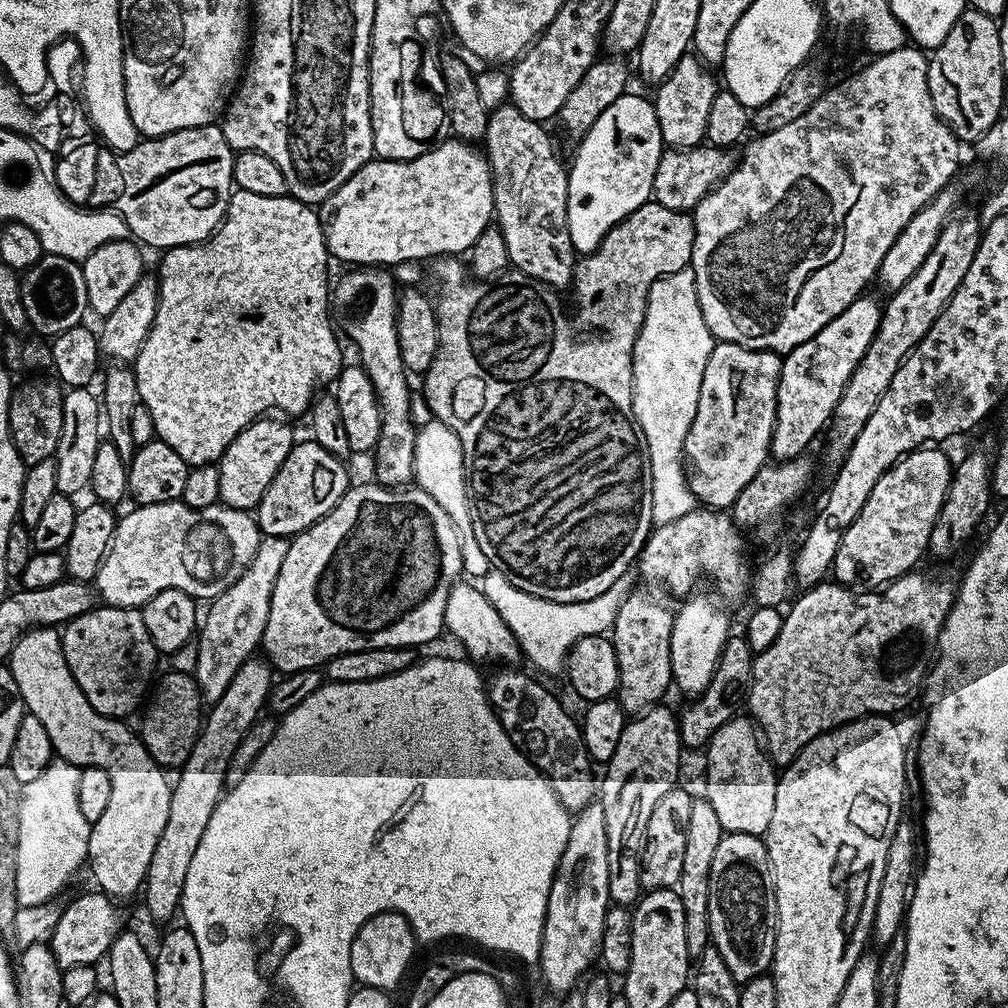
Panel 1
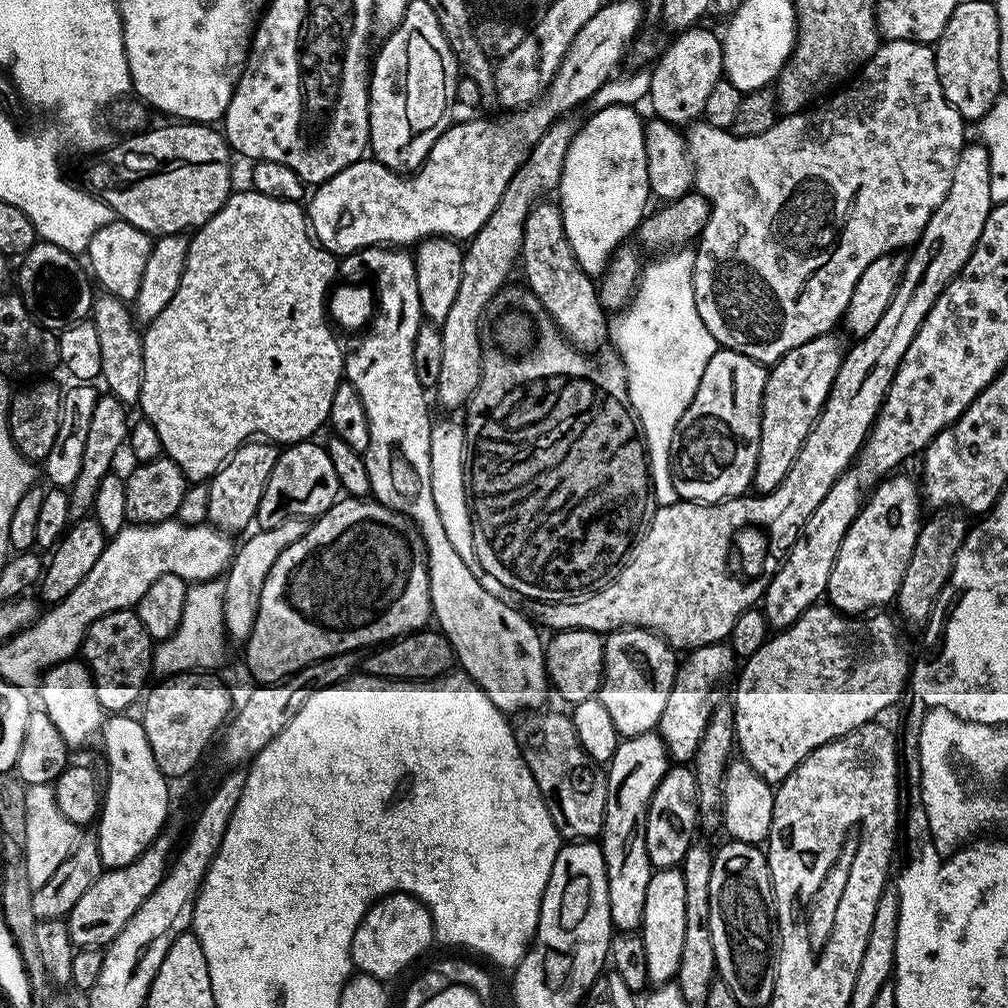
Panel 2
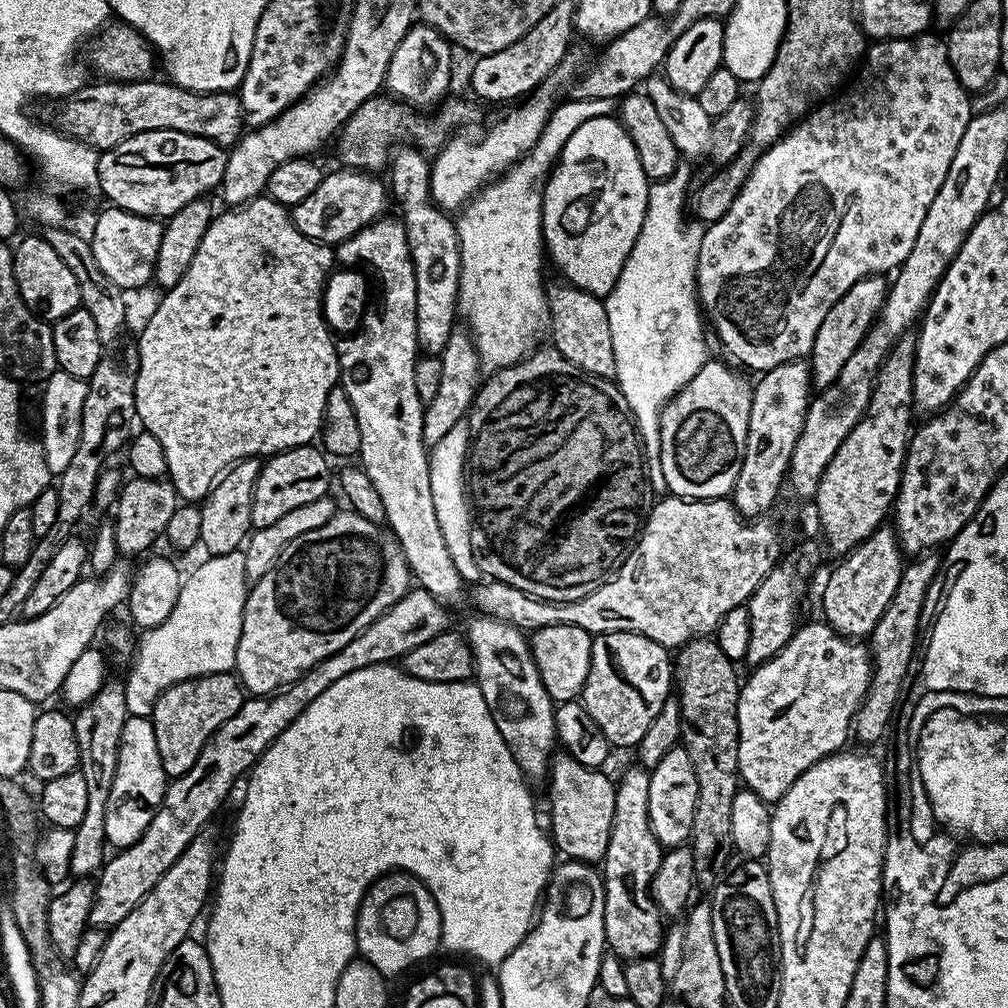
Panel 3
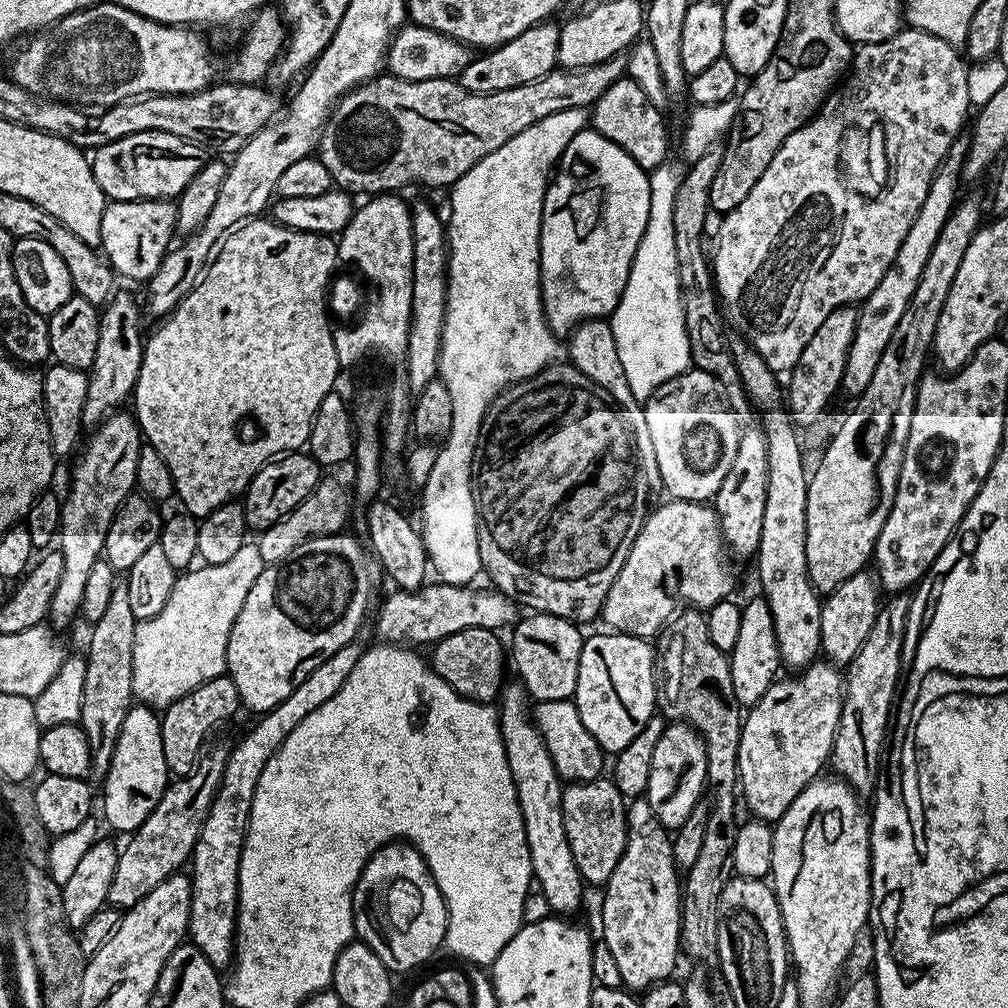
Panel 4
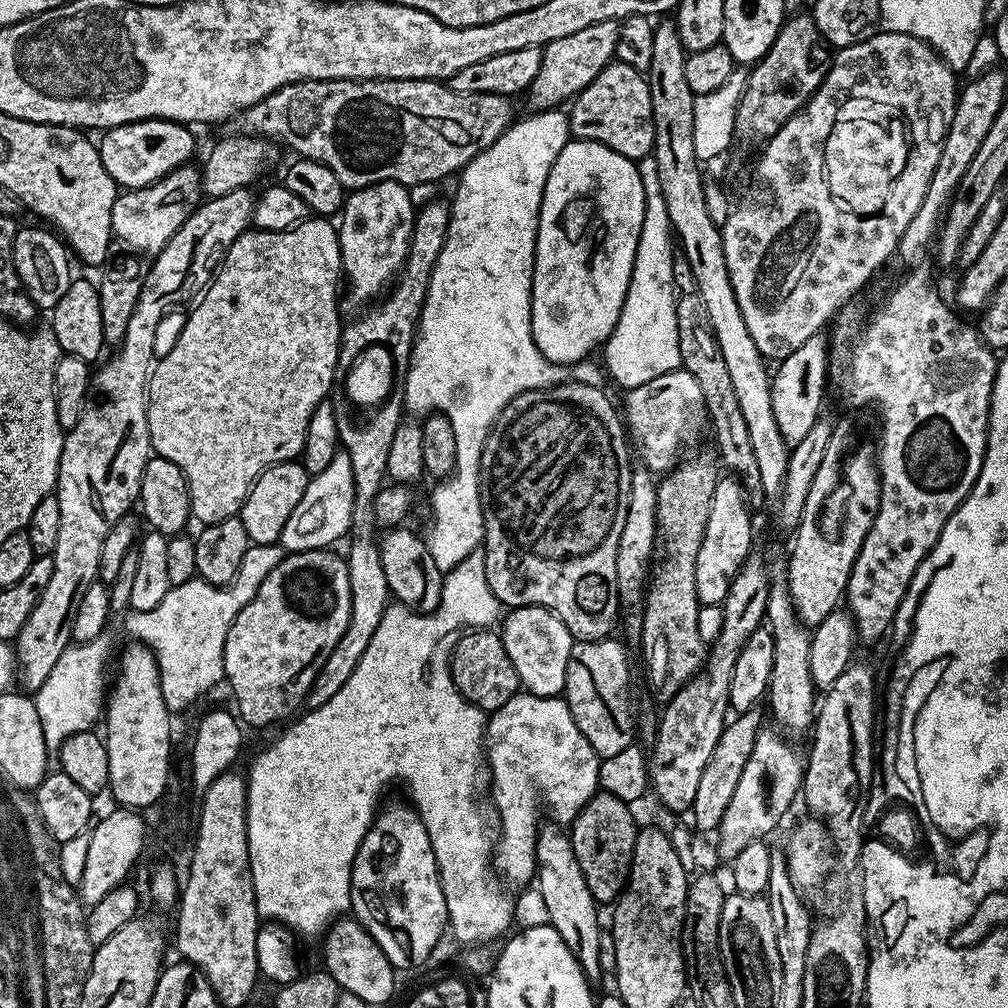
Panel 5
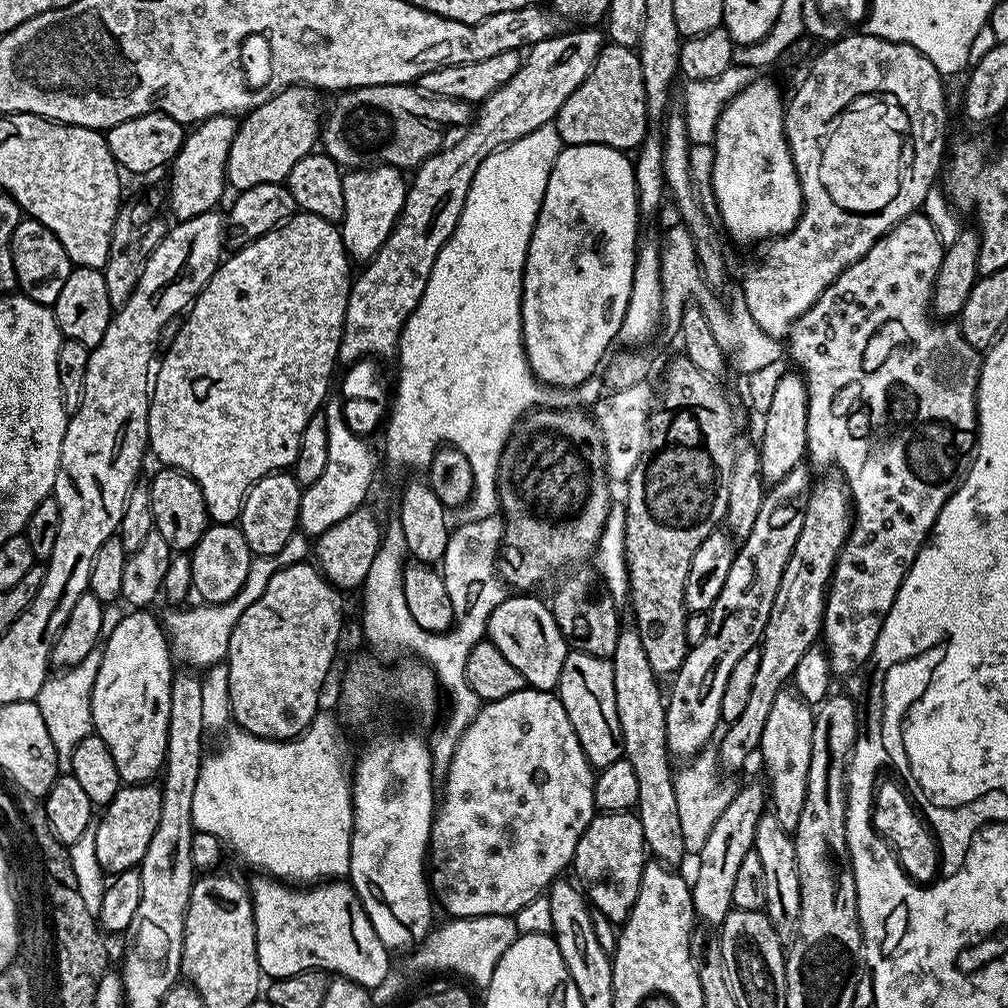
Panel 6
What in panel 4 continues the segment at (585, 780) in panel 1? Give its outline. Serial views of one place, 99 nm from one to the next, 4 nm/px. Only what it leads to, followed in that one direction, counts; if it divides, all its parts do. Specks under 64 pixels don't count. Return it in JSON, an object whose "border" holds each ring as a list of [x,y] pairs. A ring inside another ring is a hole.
{"border":[[[610,778],[569,783],[562,794],[562,818],[566,822],[566,838],[574,854],[576,869],[579,870],[585,885],[603,886],[607,884],[610,874],[614,874],[614,866],[618,866],[618,858],[622,858],[622,850],[626,850],[626,838],[628,837],[626,798],[620,793],[618,786]]]}

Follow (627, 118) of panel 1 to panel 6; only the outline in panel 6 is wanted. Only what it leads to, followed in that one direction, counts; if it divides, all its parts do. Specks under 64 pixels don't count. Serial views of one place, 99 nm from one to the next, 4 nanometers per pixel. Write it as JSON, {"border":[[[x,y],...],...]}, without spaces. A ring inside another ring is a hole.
{"border":[[[569,144],[561,147],[550,170],[550,182],[546,182],[546,194],[526,254],[520,313],[528,365],[542,384],[553,389],[586,383],[595,374],[600,359],[602,364],[609,355],[608,347],[619,337],[626,318],[638,251],[638,209],[634,164],[624,156],[627,155],[621,149],[601,144]]]}

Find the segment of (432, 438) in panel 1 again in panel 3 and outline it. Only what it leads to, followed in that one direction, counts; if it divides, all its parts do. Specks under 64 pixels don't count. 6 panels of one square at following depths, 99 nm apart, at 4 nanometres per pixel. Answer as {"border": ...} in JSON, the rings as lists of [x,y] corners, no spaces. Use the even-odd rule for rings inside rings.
{"border":[[[461,422],[442,438],[442,442],[431,445],[428,465],[430,466],[430,494],[434,494],[434,514],[438,514],[438,526],[442,526],[442,538],[446,538],[446,550],[454,562],[454,570],[466,582],[476,582],[482,573],[478,562],[474,562],[474,550],[470,542],[472,513],[470,497],[466,491],[465,464],[468,458],[470,433],[467,423]]]}

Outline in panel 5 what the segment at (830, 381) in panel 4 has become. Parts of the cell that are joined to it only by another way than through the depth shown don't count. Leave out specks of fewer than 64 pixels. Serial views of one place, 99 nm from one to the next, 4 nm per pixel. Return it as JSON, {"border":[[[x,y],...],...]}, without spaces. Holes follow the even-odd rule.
{"border":[[[823,335],[811,336],[794,354],[779,361],[771,373],[772,405],[774,406],[774,422],[778,422],[778,430],[789,446],[794,446],[806,438],[810,426],[821,419],[820,407],[824,404],[824,387],[828,384],[828,368],[830,369],[830,344]]]}

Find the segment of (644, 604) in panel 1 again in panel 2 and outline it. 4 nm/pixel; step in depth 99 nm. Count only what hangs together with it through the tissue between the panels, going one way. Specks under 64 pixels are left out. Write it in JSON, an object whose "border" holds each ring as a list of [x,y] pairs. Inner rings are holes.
{"border":[[[621,628],[618,632],[607,633],[604,642],[604,681],[600,683],[598,699],[606,706],[616,732],[622,738],[637,736],[643,732],[653,731],[662,718],[662,709],[666,706],[666,697],[674,686],[678,667],[677,653],[668,643],[646,628]]]}

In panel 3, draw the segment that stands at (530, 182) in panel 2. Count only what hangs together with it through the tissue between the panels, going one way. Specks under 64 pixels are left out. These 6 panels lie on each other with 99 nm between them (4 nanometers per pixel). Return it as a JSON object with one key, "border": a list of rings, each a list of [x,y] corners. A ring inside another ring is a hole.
{"border":[[[467,331],[452,332],[439,358],[442,362],[442,374],[438,378],[438,394],[434,394],[434,398],[424,405],[422,438],[428,446],[442,442],[442,438],[446,438],[446,434],[450,434],[450,430],[454,430],[454,426],[469,415],[476,389],[482,383],[480,355],[476,353],[476,344]]]}

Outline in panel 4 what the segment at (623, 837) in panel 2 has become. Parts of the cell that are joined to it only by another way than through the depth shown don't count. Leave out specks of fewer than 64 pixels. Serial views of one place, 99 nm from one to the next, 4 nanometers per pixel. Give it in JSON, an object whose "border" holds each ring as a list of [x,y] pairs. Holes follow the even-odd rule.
{"border":[[[636,798],[627,805],[628,837],[626,850],[622,850],[622,858],[618,858],[618,866],[614,866],[614,874],[610,874],[607,884],[603,885],[604,901],[600,904],[600,928],[604,931],[602,942],[610,946],[610,954],[614,954],[614,962],[618,962],[618,974],[622,974],[622,985],[628,990],[647,990],[654,984],[669,979],[676,968],[676,955],[681,955],[680,946],[680,897],[682,880],[672,853],[672,836],[669,829],[658,822],[658,814],[650,810],[650,802],[646,798]]]}

